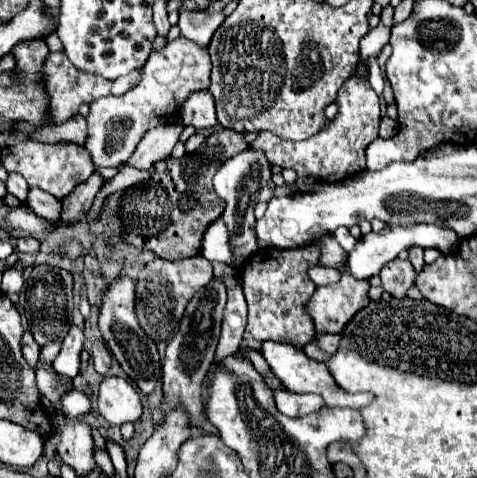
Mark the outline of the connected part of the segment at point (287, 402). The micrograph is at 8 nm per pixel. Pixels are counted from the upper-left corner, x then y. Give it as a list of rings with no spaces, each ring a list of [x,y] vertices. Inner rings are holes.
[[[275,390],[275,402],[277,402],[277,410],[291,418],[317,412],[325,406],[319,394],[295,394],[287,390]]]

